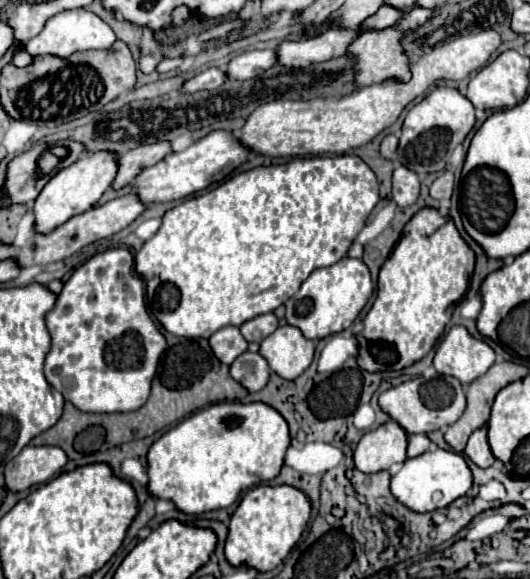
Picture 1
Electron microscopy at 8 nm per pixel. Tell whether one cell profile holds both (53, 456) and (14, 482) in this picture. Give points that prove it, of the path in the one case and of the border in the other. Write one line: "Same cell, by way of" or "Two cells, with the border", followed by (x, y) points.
Same cell, by way of (31, 479)

